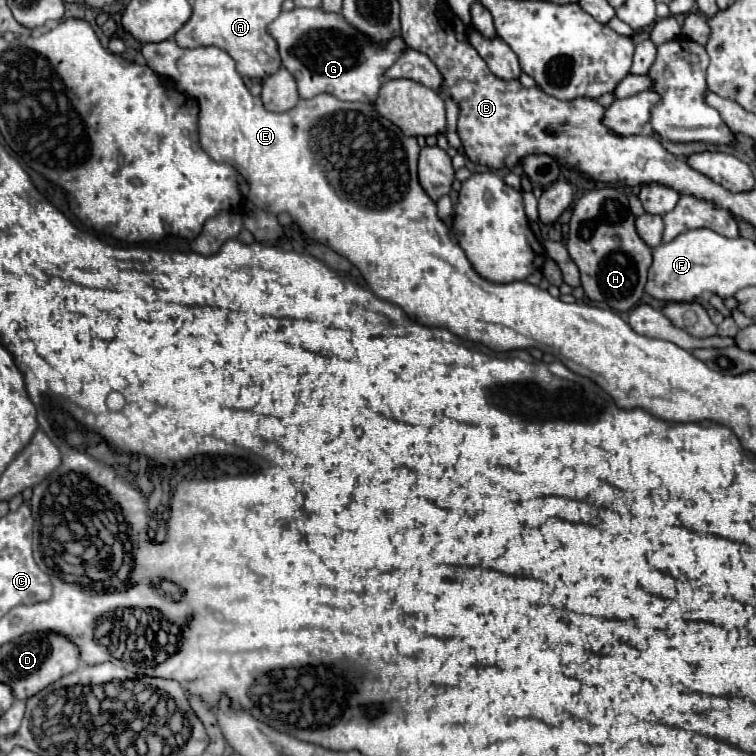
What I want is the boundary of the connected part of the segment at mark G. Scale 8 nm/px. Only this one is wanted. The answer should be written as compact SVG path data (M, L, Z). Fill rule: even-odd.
M321 7L281 13L267 31L277 41L281 65L293 75L293 79L297 79L297 89L303 99L311 99L321 93L335 95L341 101L375 99L383 83L383 71L389 69L405 49L405 41L401 37L391 39L385 47L375 47L339 13L325 13Z

